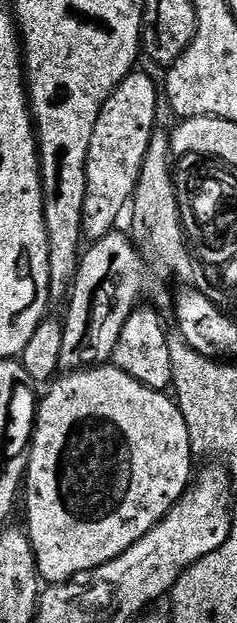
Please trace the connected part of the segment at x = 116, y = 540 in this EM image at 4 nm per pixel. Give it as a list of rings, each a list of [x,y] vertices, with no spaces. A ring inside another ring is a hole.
[[[112,363],[66,372],[48,386],[47,392],[37,407],[23,505],[25,501],[37,576],[45,583],[64,583],[115,560],[154,529],[189,488],[195,476],[195,454],[176,400],[168,392],[131,379]]]

